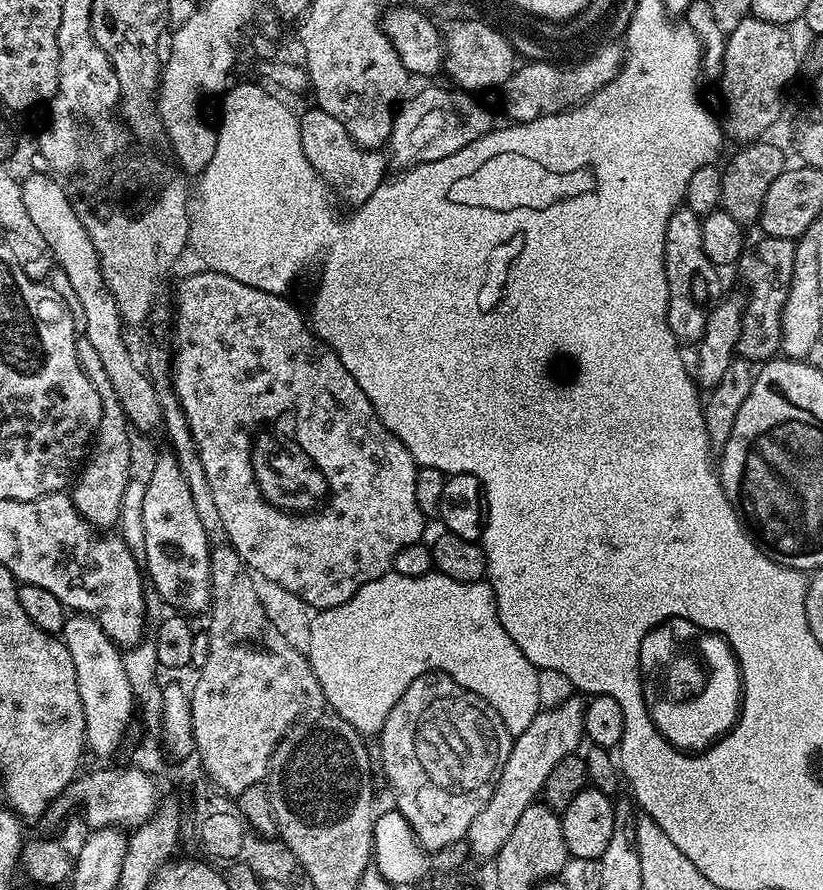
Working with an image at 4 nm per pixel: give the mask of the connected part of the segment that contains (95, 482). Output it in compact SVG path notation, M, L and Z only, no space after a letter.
M83 334L77 337L75 352L78 354L79 365L82 366L83 372L98 391L103 413L96 427L94 443L87 453L86 463L79 475L75 477L70 488L70 495L74 506L82 514L82 518L89 520L93 528L112 530L115 529L112 527L115 526L116 519L120 516L124 495L128 492L128 479L132 476L132 440L128 437L128 432L130 433L128 415L124 413L118 402L118 394L111 385L111 379L103 367L99 353L96 353L95 347Z

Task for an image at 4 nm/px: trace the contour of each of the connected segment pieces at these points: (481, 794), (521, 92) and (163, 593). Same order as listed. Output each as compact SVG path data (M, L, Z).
M428 672L414 678L402 698L398 698L394 710L390 710L380 728L378 739L378 764L384 767L384 776L392 787L395 811L410 822L416 841L429 853L435 854L467 837L470 822L474 822L474 818L478 818L478 810L490 802L490 794L502 774L502 766L506 766L514 737L506 730L502 718L498 718L494 706L442 672Z
M601 43L591 54L575 62L549 62L533 60L524 62L513 72L512 77L502 86L504 112L509 121L525 124L540 116L553 116L559 112L584 103L588 97L602 90L620 72L624 63L624 52L616 44Z
M165 450L160 457L152 464L152 473L148 476L148 481L144 484L144 493L140 496L140 528L144 531L144 556L142 552L142 564L146 569L147 579L156 587L156 592L168 604L173 604L173 609L179 610L181 613L189 614L188 612L203 613L212 602L212 563L210 562L210 534L198 518L198 510L194 506L194 497L190 495L190 486L186 486L186 474L182 470L182 466L178 464L178 458L175 452Z

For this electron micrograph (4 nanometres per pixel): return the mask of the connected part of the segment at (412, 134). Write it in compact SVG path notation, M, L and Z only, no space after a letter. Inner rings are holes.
M455 86L447 87L424 88L412 97L409 95L395 109L392 133L386 148L390 153L391 163L395 167L397 164L397 169L407 170L416 164L438 162L438 158L450 158L450 154L458 154L458 150L470 146L470 142L493 131L491 114L476 101L479 99L473 93Z

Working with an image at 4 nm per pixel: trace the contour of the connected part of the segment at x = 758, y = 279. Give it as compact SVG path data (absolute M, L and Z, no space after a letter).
M764 236L740 257L738 269L740 268L741 274L744 275L744 284L749 292L749 296L748 294L746 296L746 303L743 305L742 343L738 348L741 357L767 362L781 351L780 319L792 285L795 249L793 241Z

